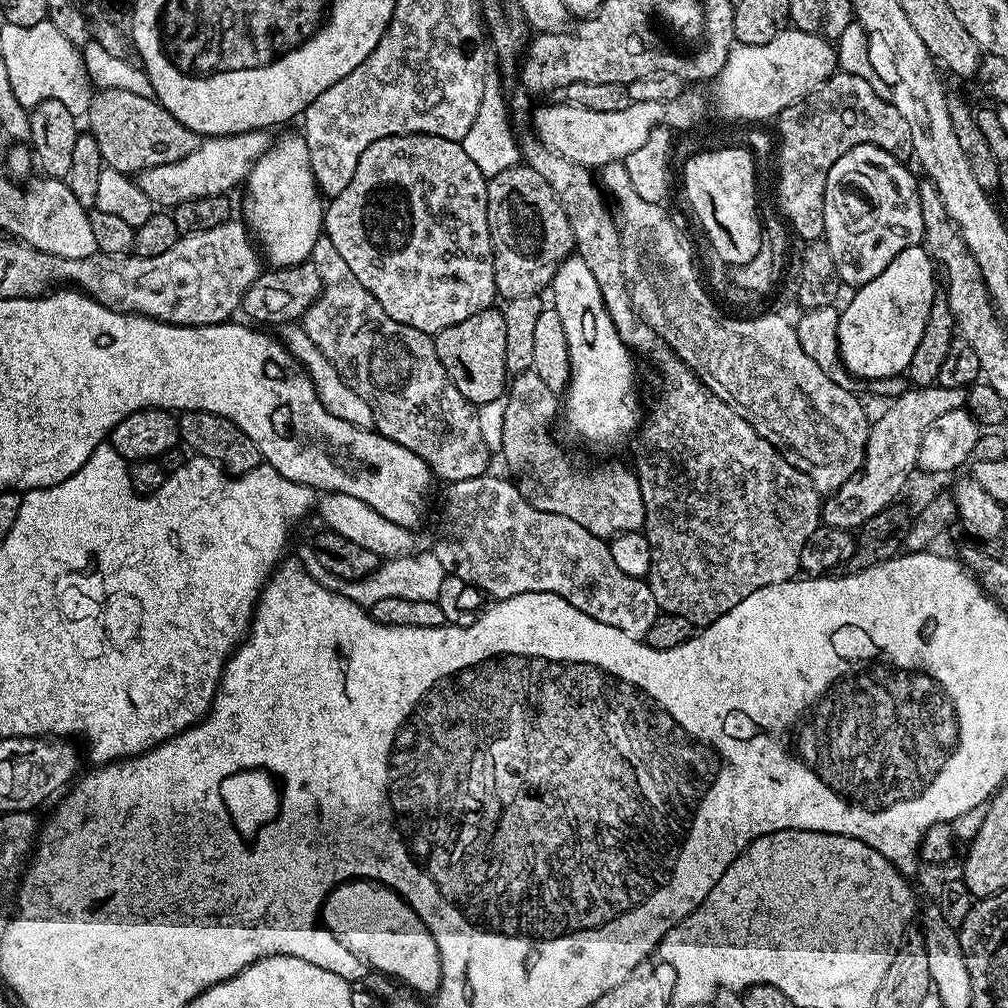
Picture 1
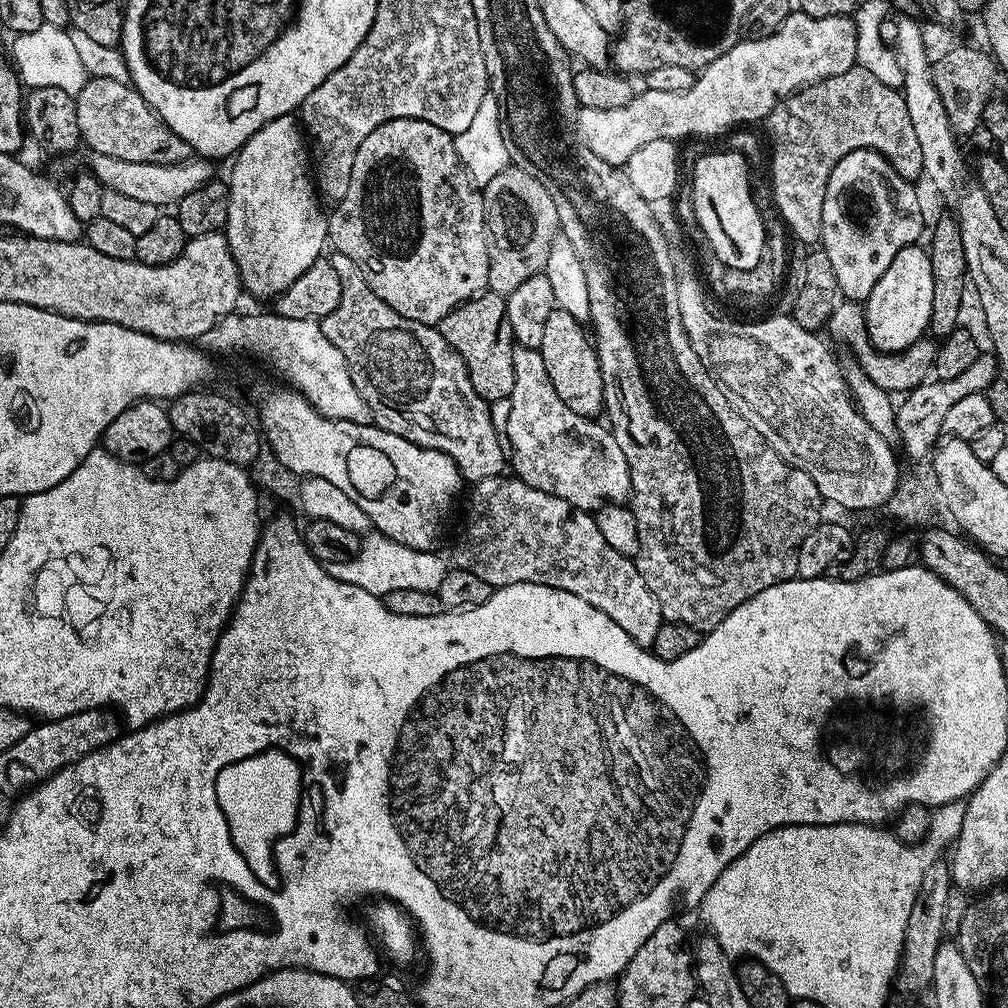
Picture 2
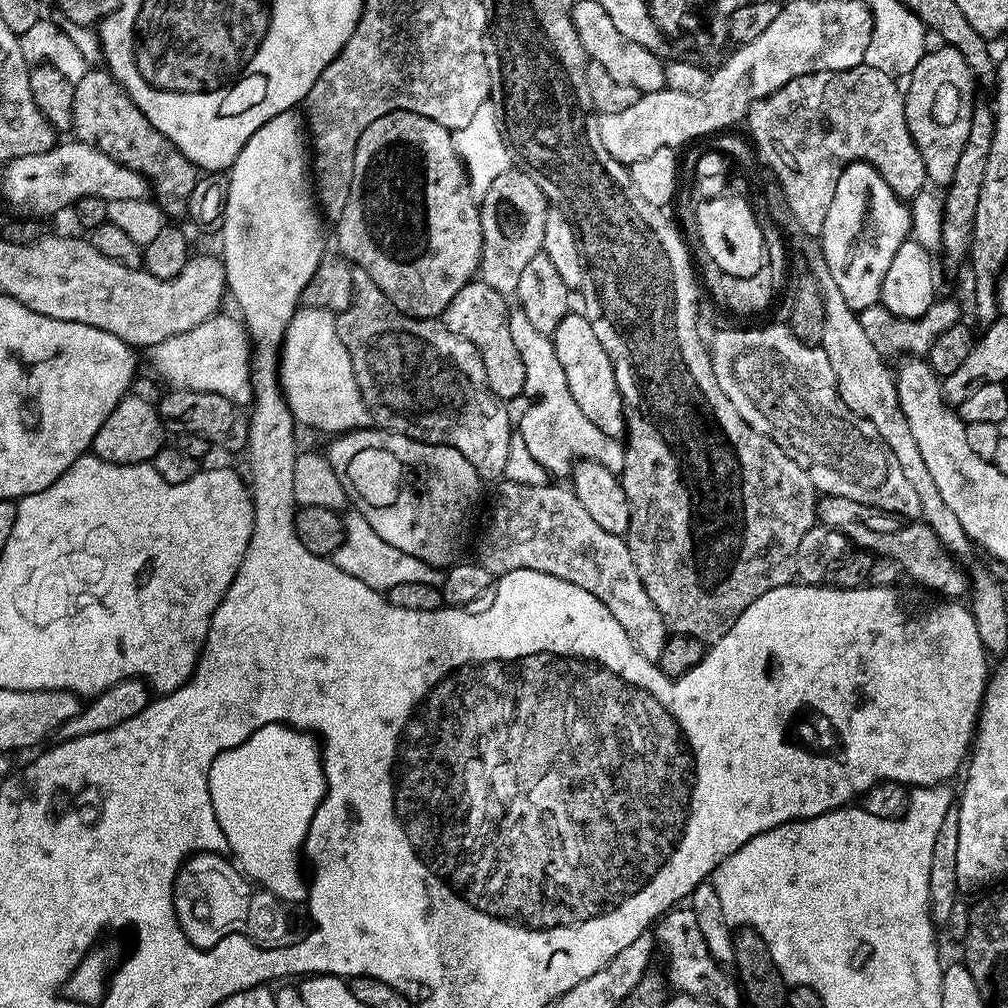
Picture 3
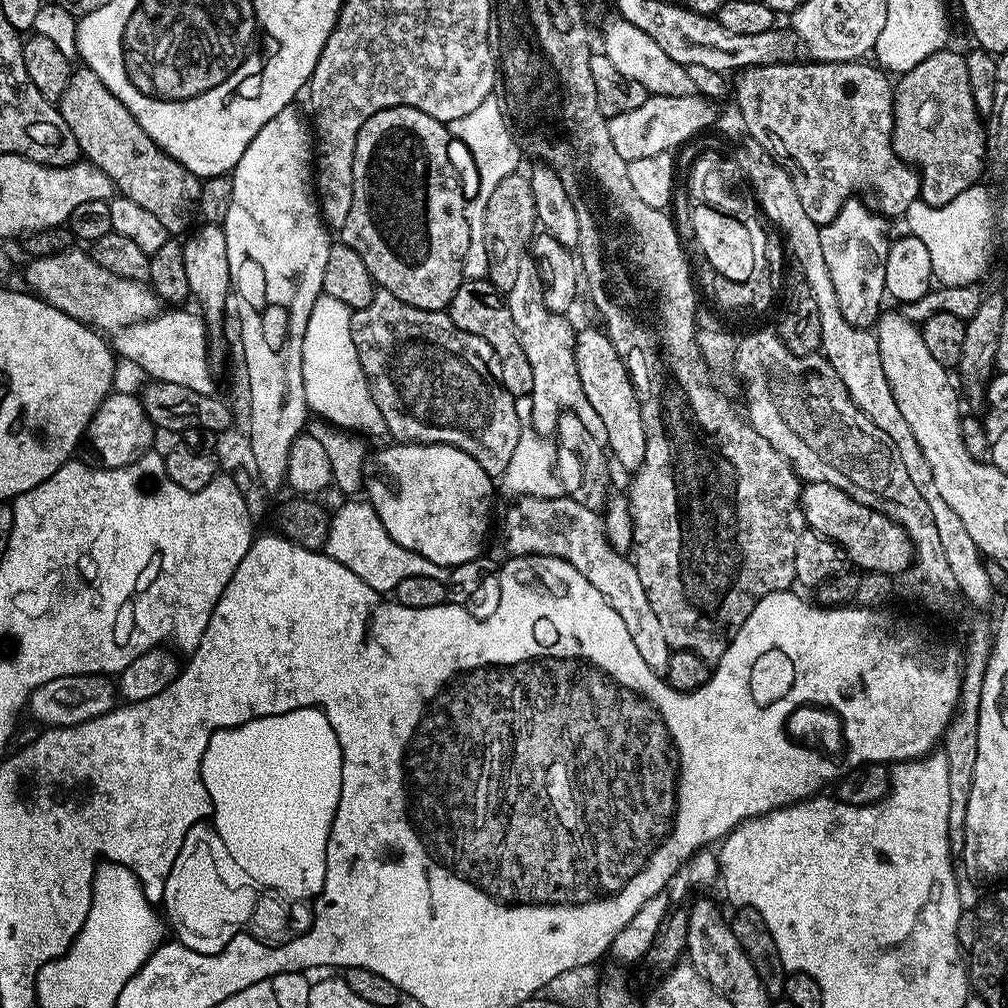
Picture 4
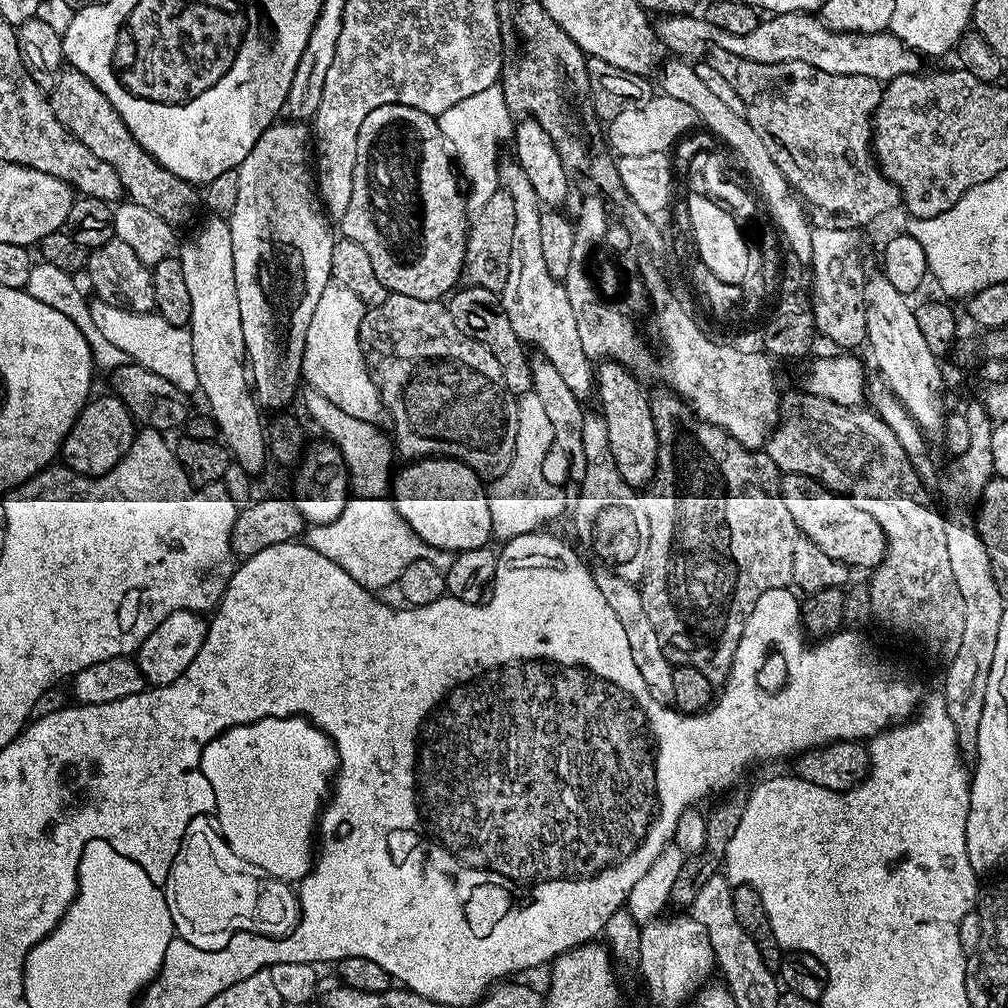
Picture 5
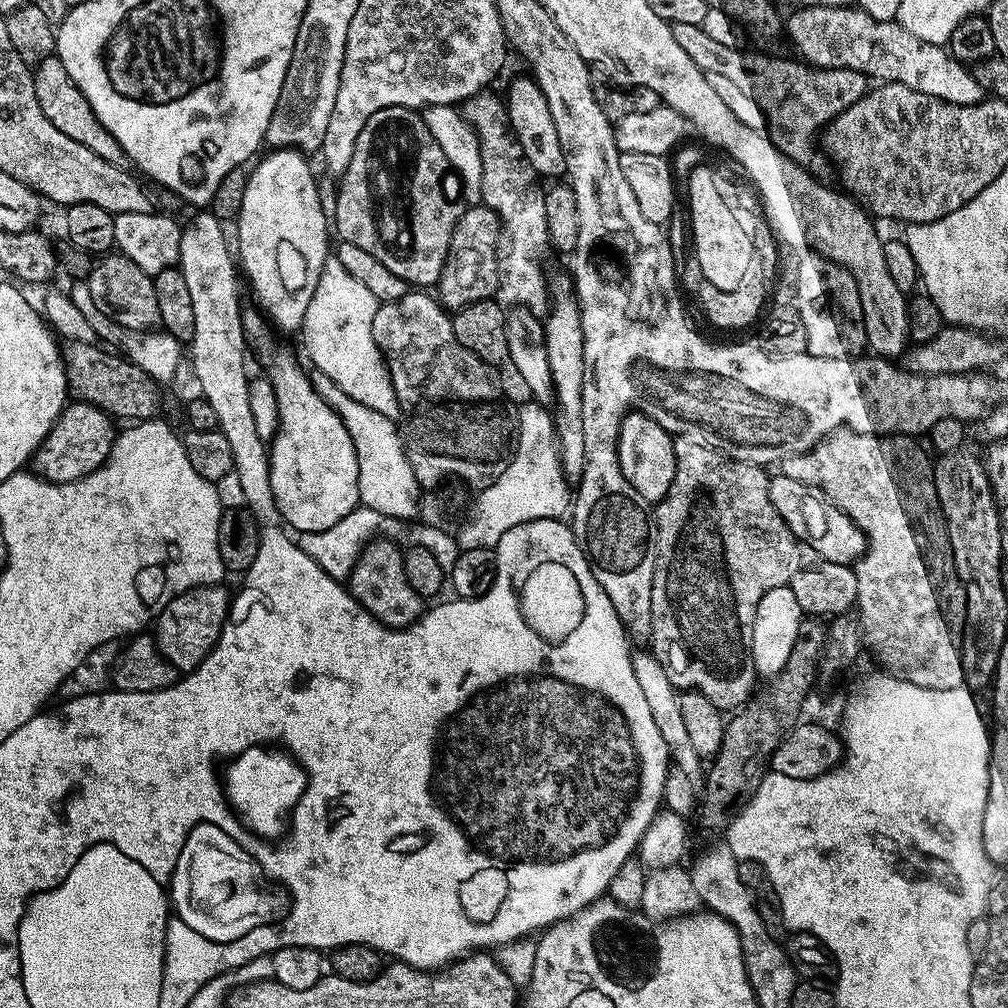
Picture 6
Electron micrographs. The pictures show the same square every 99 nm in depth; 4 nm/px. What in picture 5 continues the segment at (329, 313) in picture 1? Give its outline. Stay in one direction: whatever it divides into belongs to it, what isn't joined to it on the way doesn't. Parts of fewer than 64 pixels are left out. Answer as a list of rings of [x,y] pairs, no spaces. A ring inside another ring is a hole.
[[[397,292],[391,293],[387,298],[386,302],[382,302],[381,304],[371,305],[365,311],[364,317],[362,318],[362,322],[360,323],[360,349],[362,350],[362,354],[364,355],[364,365],[368,367],[368,373],[370,374],[370,378],[374,382],[374,386],[378,390],[378,394],[380,395],[380,403],[382,405],[383,411],[386,413],[386,416],[389,416],[392,419],[392,424],[396,427],[396,436],[394,435],[394,448],[397,453],[400,452],[404,456],[404,458],[420,458],[425,455],[423,444],[429,444],[430,447],[436,448],[435,455],[440,458],[447,458],[449,460],[459,460],[463,458],[465,461],[471,462],[471,466],[478,466],[478,470],[488,470],[488,472],[483,472],[480,475],[481,480],[485,482],[490,482],[490,474],[492,474],[492,481],[497,480],[499,476],[502,474],[506,474],[506,460],[512,460],[512,456],[510,455],[510,446],[516,446],[516,439],[518,438],[518,428],[517,428],[517,406],[516,401],[517,397],[512,395],[512,391],[506,386],[506,382],[502,378],[502,366],[498,366],[498,358],[494,358],[494,354],[490,354],[490,350],[484,345],[482,342],[478,342],[474,338],[470,338],[466,334],[462,334],[462,330],[458,330],[458,326],[454,326],[454,318],[450,318],[450,314],[448,313],[447,307],[440,300],[423,300],[422,298],[406,298],[406,294],[398,294]]]

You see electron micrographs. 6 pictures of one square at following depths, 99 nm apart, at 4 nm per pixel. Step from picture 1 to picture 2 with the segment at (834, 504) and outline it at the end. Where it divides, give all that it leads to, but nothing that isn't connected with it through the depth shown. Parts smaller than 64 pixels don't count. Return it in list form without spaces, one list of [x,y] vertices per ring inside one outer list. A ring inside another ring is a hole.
[[[981,354],[963,374],[958,374],[958,378],[949,380],[932,378],[918,385],[913,392],[907,393],[901,399],[904,401],[899,401],[896,408],[896,424],[899,439],[902,443],[904,442],[904,448],[908,451],[909,458],[916,460],[915,462],[923,461],[923,456],[927,457],[941,439],[944,419],[950,411],[950,406],[954,406],[954,402],[959,402],[961,398],[966,398],[970,394],[987,393],[988,388],[997,378],[998,361],[995,355]]]

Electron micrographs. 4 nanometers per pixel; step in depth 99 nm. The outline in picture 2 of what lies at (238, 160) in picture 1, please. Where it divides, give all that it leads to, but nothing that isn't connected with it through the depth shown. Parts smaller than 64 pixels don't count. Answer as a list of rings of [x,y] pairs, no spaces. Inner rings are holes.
[[[92,154],[87,157],[87,167],[92,175],[99,178],[107,190],[118,190],[129,198],[150,202],[155,208],[163,209],[164,204],[175,206],[190,190],[213,179],[213,165],[204,158],[184,160],[181,164],[155,164],[154,162],[126,162],[126,158],[110,158],[110,154]]]

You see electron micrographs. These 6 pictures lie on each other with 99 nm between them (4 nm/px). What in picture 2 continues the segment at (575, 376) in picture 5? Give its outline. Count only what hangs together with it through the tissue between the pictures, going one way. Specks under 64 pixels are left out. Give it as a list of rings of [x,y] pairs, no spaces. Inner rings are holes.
[[[514,347],[514,390],[506,407],[508,421],[502,424],[502,432],[510,449],[510,468],[517,480],[534,486],[534,490],[554,494],[584,512],[600,510],[605,505],[623,505],[631,497],[630,466],[626,466],[622,446],[618,446],[607,427],[599,428],[595,419],[574,414],[574,410],[558,398],[558,390],[554,390],[554,382],[546,372],[546,362],[542,362],[539,350]]]

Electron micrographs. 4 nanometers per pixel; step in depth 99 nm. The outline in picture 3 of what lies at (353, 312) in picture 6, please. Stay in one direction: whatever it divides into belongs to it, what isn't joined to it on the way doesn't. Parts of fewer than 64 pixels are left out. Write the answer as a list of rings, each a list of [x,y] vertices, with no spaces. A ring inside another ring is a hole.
[[[303,306],[297,308],[294,318],[284,335],[284,347],[280,349],[280,387],[284,389],[284,400],[288,404],[288,408],[292,412],[292,418],[296,421],[297,425],[304,427],[305,424],[308,428],[317,428],[320,432],[332,432],[331,434],[356,432],[359,428],[373,427],[374,421],[372,415],[362,398],[362,394],[358,390],[358,382],[354,378],[354,366],[352,365],[346,346],[342,346],[342,338],[338,334],[336,316],[333,313],[322,310],[321,308],[305,308]]]

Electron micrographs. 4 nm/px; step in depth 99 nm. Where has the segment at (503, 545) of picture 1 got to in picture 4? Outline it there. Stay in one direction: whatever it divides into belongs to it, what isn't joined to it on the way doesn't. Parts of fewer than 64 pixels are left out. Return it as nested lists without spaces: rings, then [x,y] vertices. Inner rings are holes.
[[[565,494],[554,498],[521,496],[509,504],[512,505],[504,512],[504,544],[509,553],[512,556],[557,556],[570,562],[570,566],[574,566],[574,570],[578,570],[578,574],[614,606],[634,642],[634,650],[642,654],[642,662],[646,662],[650,670],[663,674],[670,655],[666,634],[662,634],[662,626],[658,626],[658,614],[654,614],[654,606],[650,606],[650,598],[646,598],[635,563],[610,546],[604,537],[601,517]]]

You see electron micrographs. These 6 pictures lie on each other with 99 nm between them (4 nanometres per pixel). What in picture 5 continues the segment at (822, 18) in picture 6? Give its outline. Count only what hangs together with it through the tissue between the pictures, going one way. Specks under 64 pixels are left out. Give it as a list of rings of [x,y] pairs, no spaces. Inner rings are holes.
[[[813,13],[772,14],[761,19],[750,34],[726,34],[718,30],[706,18],[699,15],[664,16],[661,24],[655,25],[656,35],[669,53],[680,58],[703,57],[710,46],[730,50],[738,58],[750,58],[750,62],[805,62],[815,69],[828,74],[861,74],[874,78],[881,84],[888,83],[902,74],[914,73],[921,69],[919,53],[908,48],[891,31],[883,32],[840,32],[834,31],[823,19]]]

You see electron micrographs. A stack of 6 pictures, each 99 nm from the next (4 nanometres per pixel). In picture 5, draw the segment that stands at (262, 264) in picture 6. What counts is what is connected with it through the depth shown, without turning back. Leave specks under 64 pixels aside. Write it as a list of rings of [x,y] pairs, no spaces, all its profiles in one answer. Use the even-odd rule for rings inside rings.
[[[277,122],[261,134],[258,142],[254,142],[254,150],[250,150],[238,169],[238,202],[230,217],[246,364],[250,369],[254,395],[264,410],[284,410],[295,396],[297,399],[302,384],[306,330],[310,326],[310,318],[314,318],[314,306],[318,306],[322,290],[326,290],[332,280],[330,254],[334,236],[328,233],[330,220],[314,183],[314,172],[310,167],[310,132],[304,128],[307,127],[300,122]]]

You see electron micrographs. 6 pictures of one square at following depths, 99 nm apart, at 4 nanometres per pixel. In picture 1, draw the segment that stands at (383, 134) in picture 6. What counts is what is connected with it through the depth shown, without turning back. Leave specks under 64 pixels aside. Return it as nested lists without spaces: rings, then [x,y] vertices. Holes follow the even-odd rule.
[[[415,132],[382,138],[366,146],[350,186],[327,201],[323,235],[334,242],[354,278],[378,298],[382,310],[394,322],[414,326],[414,330],[435,334],[497,303],[488,225],[488,180],[459,140]]]

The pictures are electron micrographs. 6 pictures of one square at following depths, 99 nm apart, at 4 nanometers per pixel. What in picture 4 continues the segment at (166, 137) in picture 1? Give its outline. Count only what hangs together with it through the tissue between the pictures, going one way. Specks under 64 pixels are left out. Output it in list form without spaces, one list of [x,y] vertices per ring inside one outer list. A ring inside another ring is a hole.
[[[80,66],[73,71],[66,90],[60,96],[58,107],[66,126],[70,126],[70,134],[74,134],[78,142],[83,159],[106,173],[118,189],[119,195],[150,210],[150,214],[154,214],[154,218],[158,218],[158,222],[162,222],[162,226],[166,226],[170,234],[187,233],[197,223],[195,220],[198,220],[200,207],[201,177],[186,170],[182,162],[170,158],[170,154],[161,150],[158,142],[154,142],[154,138],[150,138],[150,134],[146,134],[146,130],[138,126],[134,114],[130,114],[130,110],[126,110],[126,106],[122,106],[122,102],[118,102],[118,98],[114,98],[110,90],[106,90],[102,78],[98,78],[94,70]]]

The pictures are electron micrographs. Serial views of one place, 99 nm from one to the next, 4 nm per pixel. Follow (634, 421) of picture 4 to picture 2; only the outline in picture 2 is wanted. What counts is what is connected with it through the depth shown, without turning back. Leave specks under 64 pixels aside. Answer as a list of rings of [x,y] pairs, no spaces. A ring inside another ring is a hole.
[[[555,307],[546,318],[546,330],[542,334],[542,362],[546,362],[546,372],[558,390],[558,398],[574,410],[574,414],[596,418],[606,408],[606,377],[600,369],[600,358],[596,355],[593,341],[584,333],[585,325],[566,310]]]

